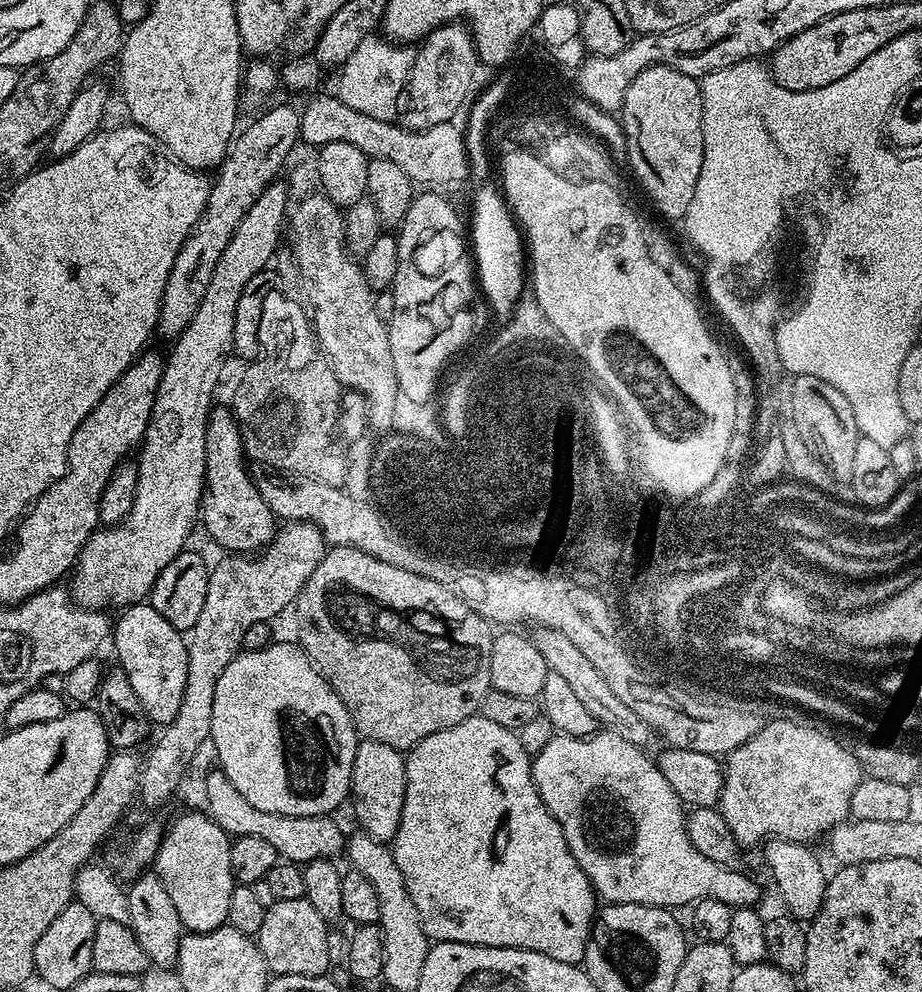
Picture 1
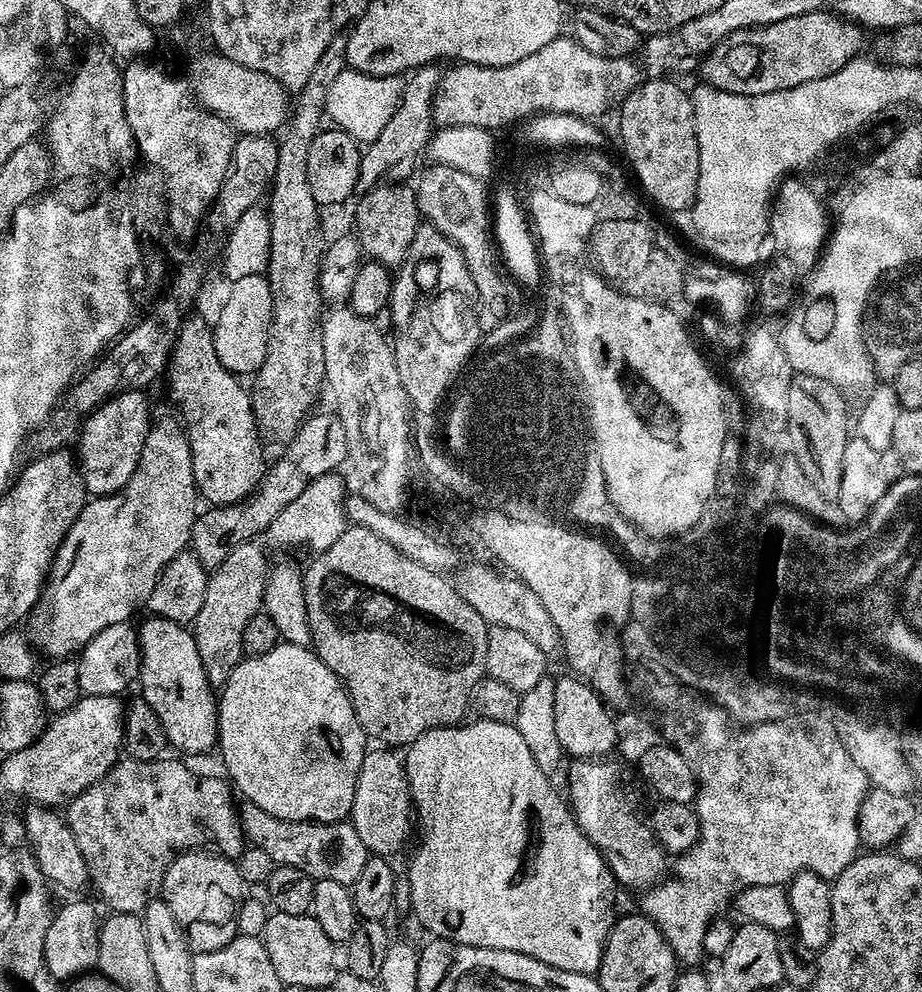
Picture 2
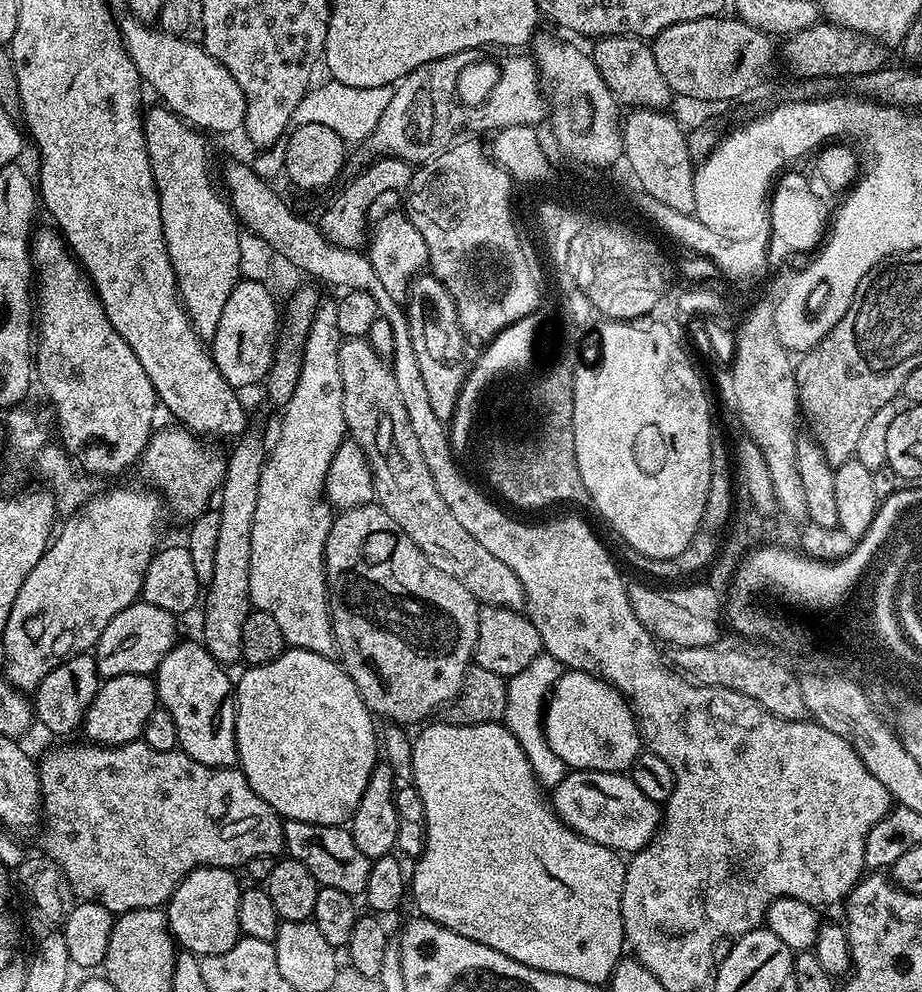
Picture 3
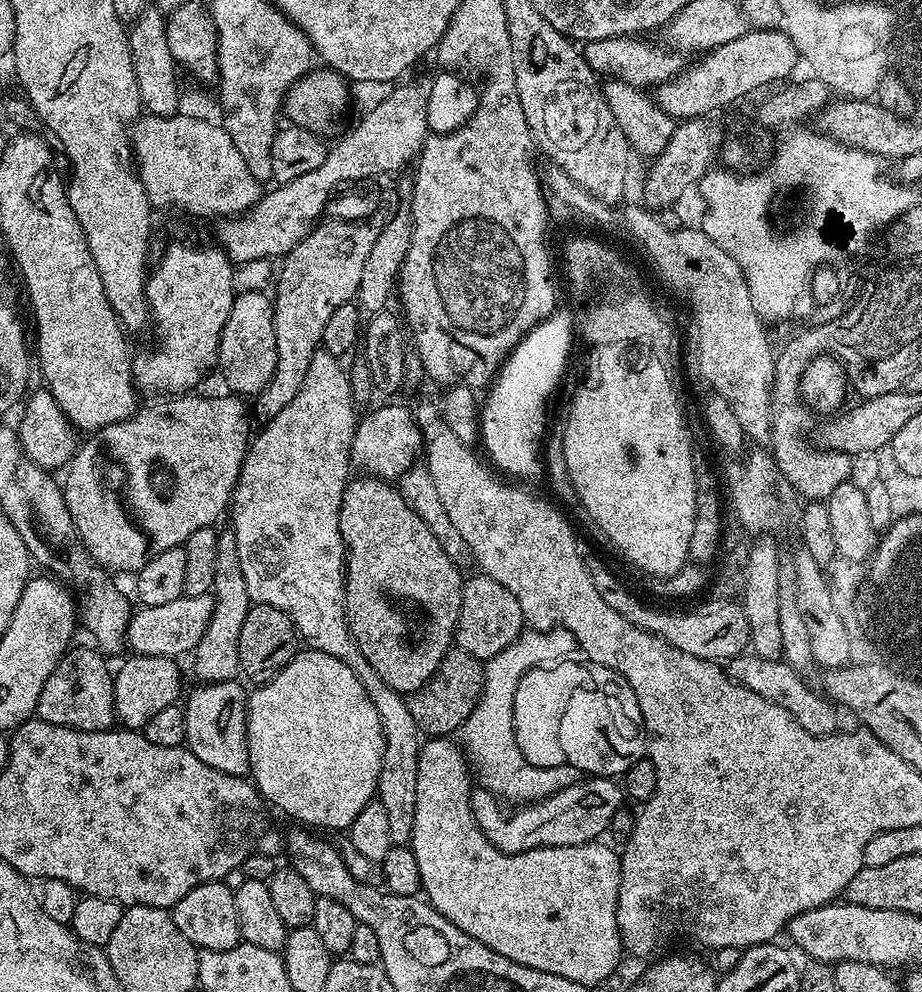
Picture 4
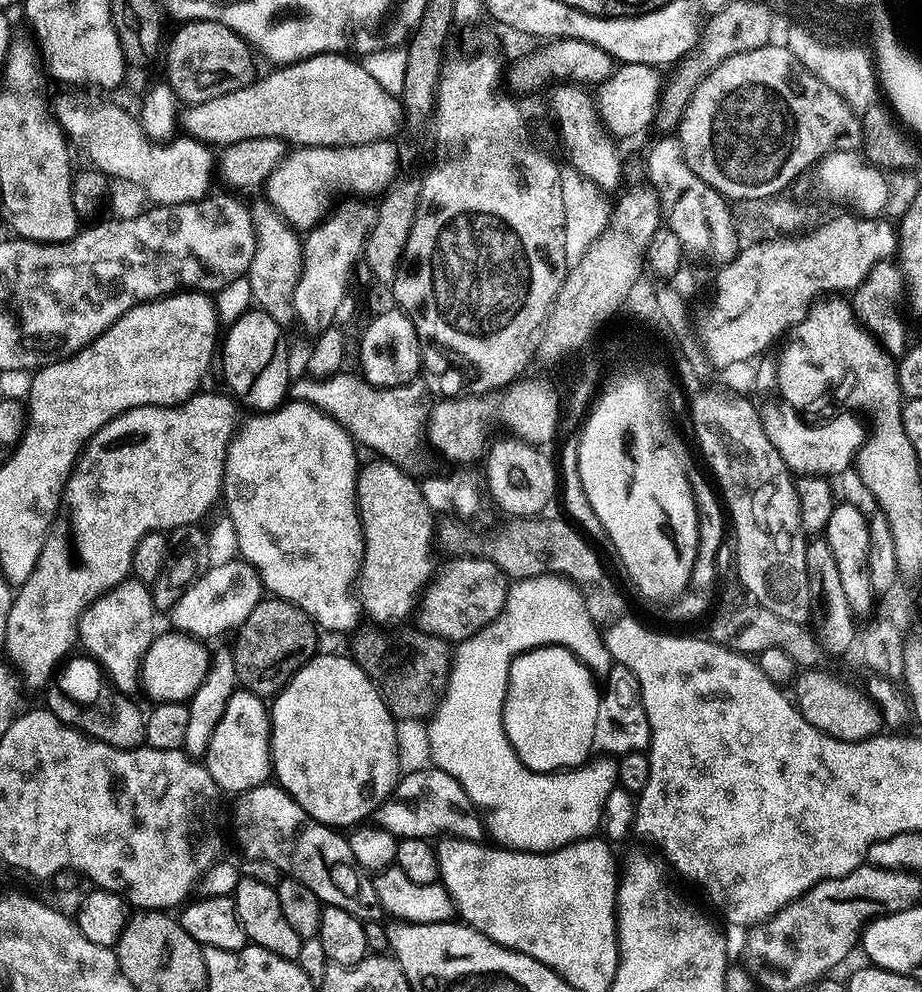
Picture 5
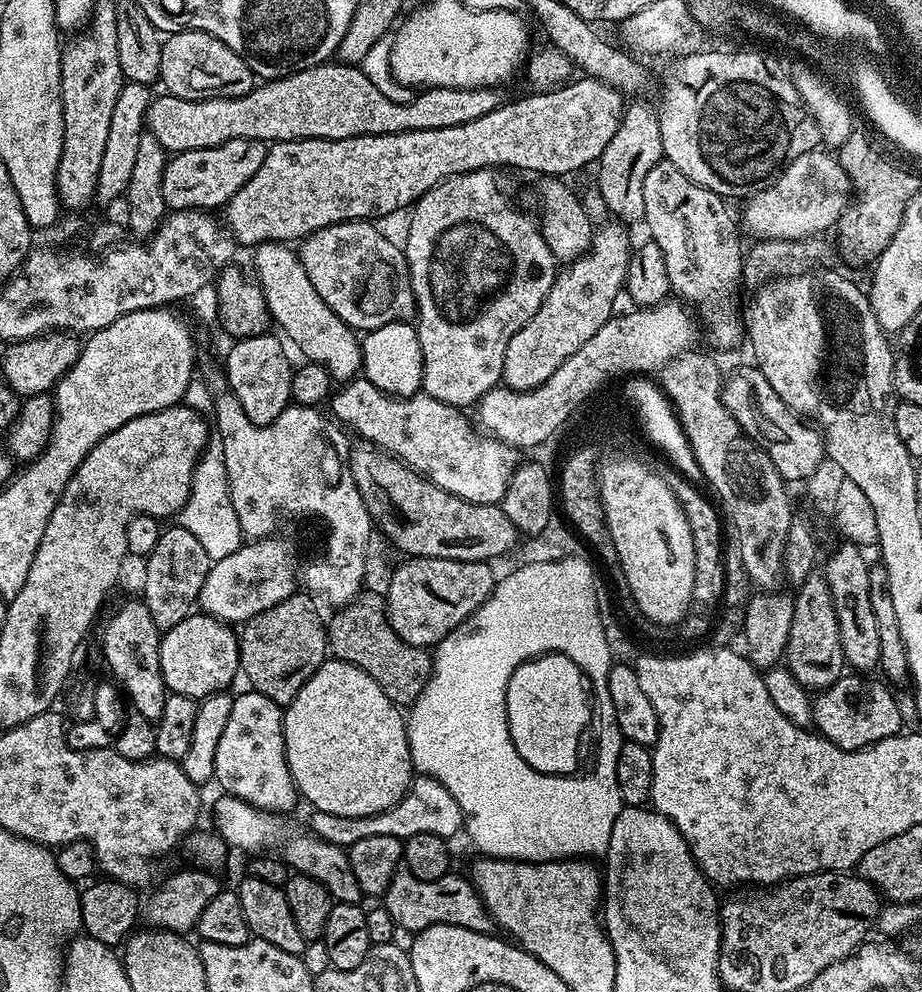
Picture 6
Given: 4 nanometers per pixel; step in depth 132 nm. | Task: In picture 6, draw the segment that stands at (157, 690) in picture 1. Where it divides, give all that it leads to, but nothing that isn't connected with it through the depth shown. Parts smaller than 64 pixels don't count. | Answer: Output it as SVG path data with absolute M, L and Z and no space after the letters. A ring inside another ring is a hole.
M245 691L235 697L226 730L222 730L222 738L218 738L218 752L214 754L215 783L220 783L227 795L242 798L242 802L256 808L291 813L298 801L298 793L284 753L282 708L258 692Z

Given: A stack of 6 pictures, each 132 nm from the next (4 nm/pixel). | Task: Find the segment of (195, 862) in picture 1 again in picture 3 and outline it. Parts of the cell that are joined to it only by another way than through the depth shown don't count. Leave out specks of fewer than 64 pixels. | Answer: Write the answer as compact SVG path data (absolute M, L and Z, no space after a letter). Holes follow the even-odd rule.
M196 868L174 890L168 899L166 915L172 939L185 952L201 958L226 954L241 939L238 926L238 902L241 890L237 873L231 868Z

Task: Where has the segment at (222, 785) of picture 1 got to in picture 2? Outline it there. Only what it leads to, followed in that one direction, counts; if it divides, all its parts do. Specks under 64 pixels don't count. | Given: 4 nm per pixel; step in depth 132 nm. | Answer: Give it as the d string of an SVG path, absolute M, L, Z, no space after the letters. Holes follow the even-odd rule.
M247 802L241 803L238 811L247 843L258 850L266 850L276 865L298 866L315 881L329 880L349 886L358 878L362 866L366 866L370 854L366 846L362 846L362 838L358 838L358 830L354 830L351 822L318 824L310 820L283 820L266 814L262 806Z

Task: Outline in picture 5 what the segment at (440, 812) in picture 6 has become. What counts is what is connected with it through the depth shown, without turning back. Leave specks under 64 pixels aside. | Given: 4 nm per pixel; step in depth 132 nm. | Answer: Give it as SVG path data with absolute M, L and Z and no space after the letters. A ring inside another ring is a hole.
M435 766L427 767L420 768L417 772L405 771L401 775L388 801L374 813L375 823L402 840L426 840L449 834L459 837L460 840L483 841L486 836L486 820L470 794L466 794L466 790L462 790L460 783L450 778L450 774Z

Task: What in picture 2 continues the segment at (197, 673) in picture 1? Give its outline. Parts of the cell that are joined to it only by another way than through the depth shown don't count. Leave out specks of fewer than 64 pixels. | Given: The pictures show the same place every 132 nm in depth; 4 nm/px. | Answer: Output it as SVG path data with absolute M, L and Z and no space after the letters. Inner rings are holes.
M327 472L322 478L310 482L310 486L306 486L306 490L302 490L302 494L298 494L298 498L294 498L294 502L290 502L290 506L286 506L286 510L282 510L282 514L278 514L274 522L270 522L268 529L262 533L262 540L272 548L309 548L309 553L315 554L334 546L334 542L342 538L349 524L343 475ZM249 542L238 546L222 562L222 566L211 569L206 598L202 610L198 610L194 621L194 635L198 646L198 658L206 670L206 678L213 689L224 687L234 666L245 655L243 650L243 631L250 618L261 611L264 602L264 586L270 571L268 556L260 542Z

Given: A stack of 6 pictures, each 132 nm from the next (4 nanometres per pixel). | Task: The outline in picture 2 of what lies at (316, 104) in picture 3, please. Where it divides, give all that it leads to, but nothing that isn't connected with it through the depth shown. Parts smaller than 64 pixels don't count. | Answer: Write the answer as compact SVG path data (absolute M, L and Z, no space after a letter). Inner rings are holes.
M345 67L344 72L338 74L338 78L334 78L330 85L330 94L326 94L324 110L327 119L361 145L367 146L374 138L378 138L378 134L382 134L386 122L390 122L390 117L394 115L404 93L404 81L403 75L371 76Z

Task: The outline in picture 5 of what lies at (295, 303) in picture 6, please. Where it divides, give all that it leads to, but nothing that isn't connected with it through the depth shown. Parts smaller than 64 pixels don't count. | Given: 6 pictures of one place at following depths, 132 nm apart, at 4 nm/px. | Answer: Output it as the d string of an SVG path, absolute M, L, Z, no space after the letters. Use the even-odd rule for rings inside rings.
M266 198L251 201L250 211L256 231L256 250L254 262L250 262L248 267L247 278L250 282L250 290L253 291L255 307L261 312L270 314L270 318L275 320L291 321L293 319L292 295L300 277L301 233L293 228Z

